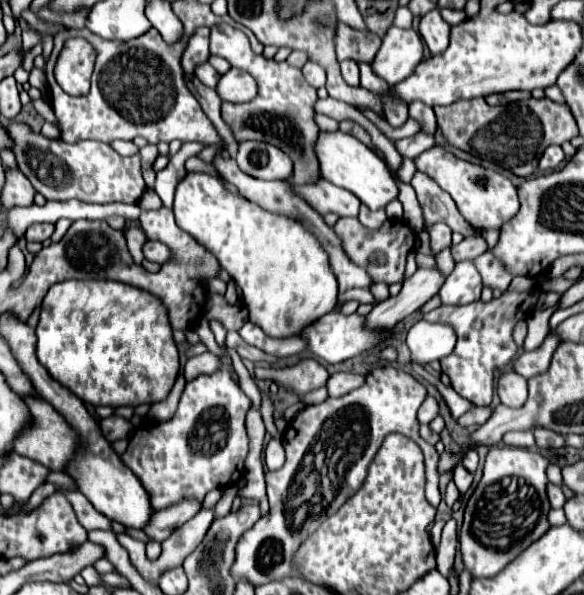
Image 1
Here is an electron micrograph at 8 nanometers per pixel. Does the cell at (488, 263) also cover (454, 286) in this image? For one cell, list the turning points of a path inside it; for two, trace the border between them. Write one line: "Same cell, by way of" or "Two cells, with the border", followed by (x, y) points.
Two cells, with the border (473, 259), (474, 264), (477, 265), (477, 267), (479, 268), (478, 272), (480, 272), (480, 274), (482, 275), (483, 285)

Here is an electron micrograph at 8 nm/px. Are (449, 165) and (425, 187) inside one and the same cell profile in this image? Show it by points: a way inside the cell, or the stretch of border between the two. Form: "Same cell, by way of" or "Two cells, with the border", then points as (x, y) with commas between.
Two cells, with the border (418, 171), (427, 174), (442, 190), (450, 194), (458, 207), (459, 213), (470, 224), (471, 229), (476, 230), (477, 233)

